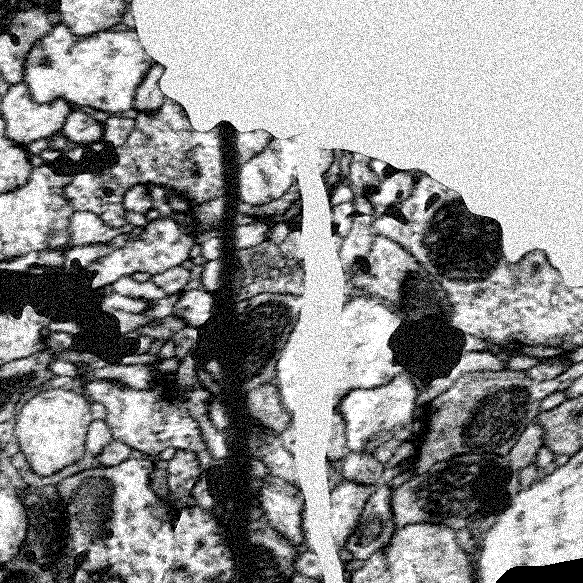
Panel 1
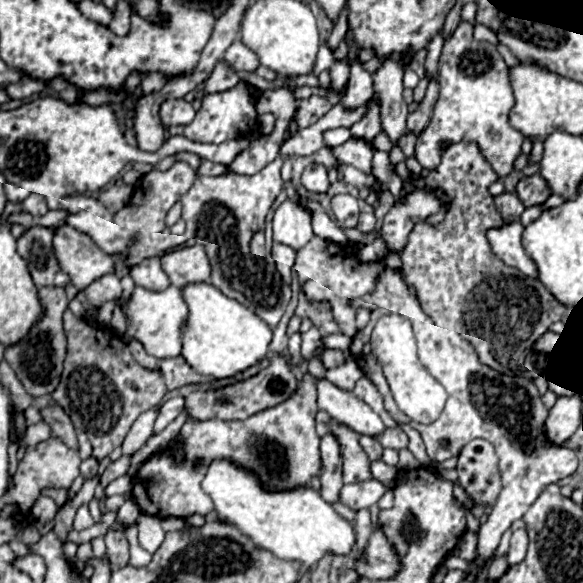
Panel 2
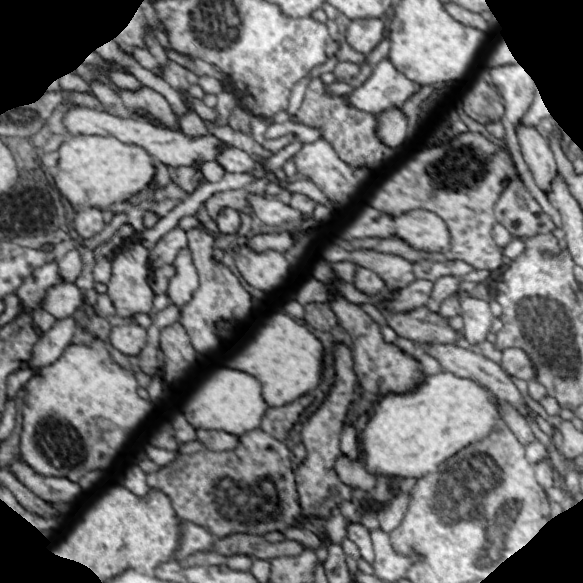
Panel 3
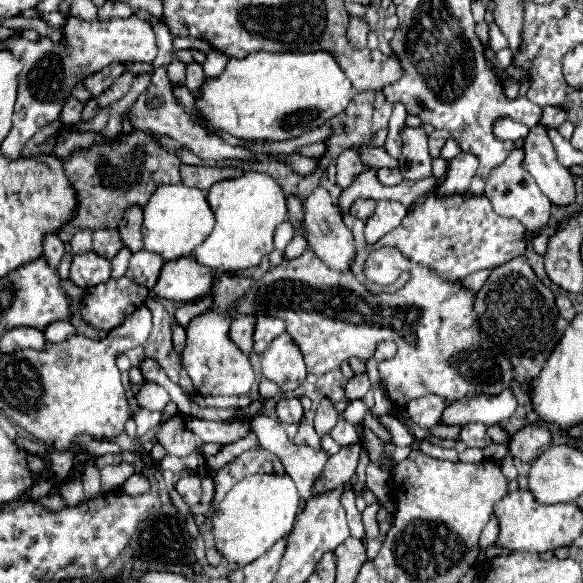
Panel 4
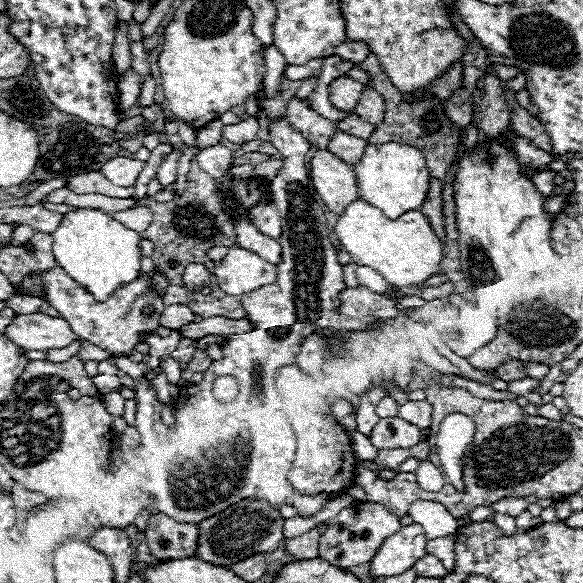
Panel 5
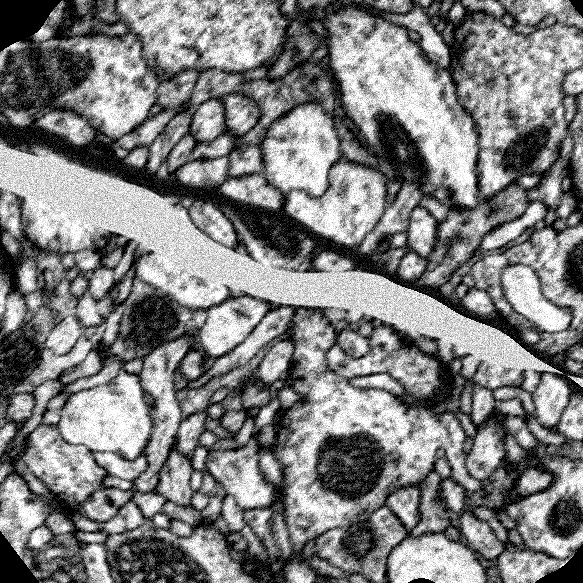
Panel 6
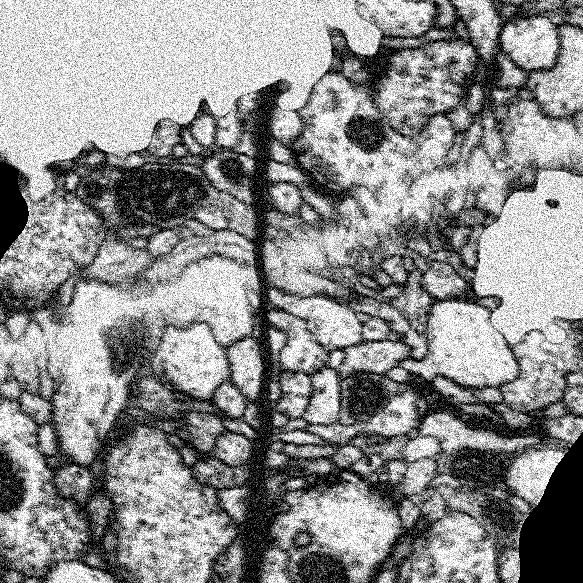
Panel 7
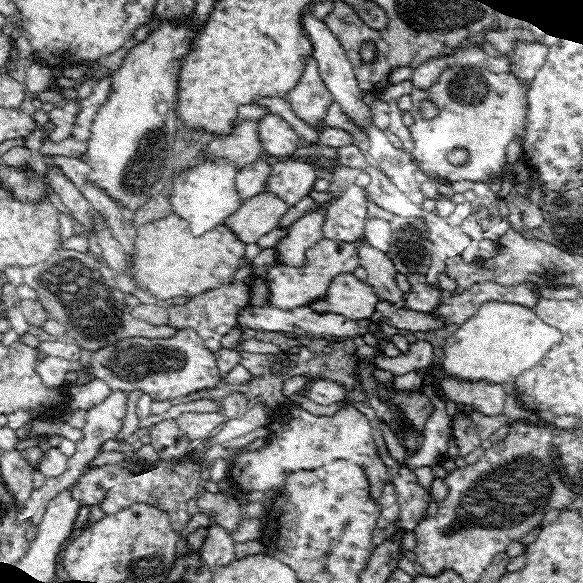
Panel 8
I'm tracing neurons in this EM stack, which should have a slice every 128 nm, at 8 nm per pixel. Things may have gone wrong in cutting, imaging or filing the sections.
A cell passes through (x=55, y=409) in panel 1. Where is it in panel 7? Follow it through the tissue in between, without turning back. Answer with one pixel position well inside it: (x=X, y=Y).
(x=466, y=344)

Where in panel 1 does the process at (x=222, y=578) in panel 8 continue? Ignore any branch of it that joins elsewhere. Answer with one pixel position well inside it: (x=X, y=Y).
(x=98, y=70)

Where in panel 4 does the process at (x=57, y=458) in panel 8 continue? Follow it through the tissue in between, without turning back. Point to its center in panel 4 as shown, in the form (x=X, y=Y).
(x=554, y=180)

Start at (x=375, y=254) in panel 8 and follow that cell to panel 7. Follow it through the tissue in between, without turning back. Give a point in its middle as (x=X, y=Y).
(x=368, y=355)

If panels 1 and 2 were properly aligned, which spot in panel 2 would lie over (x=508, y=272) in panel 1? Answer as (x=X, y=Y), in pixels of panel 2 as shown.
(x=219, y=478)

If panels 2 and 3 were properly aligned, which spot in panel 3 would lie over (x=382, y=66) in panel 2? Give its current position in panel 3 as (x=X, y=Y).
(x=168, y=100)

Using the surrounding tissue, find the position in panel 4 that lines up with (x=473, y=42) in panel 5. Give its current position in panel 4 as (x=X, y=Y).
(x=45, y=137)

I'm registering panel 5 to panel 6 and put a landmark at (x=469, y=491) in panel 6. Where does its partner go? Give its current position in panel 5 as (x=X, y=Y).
(x=296, y=561)

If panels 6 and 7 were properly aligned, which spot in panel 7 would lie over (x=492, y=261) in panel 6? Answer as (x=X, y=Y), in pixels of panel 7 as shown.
(x=154, y=154)

